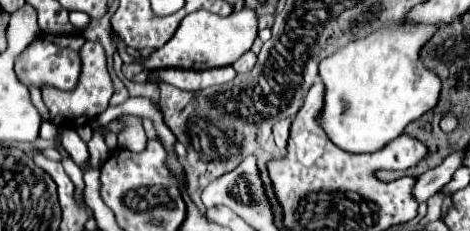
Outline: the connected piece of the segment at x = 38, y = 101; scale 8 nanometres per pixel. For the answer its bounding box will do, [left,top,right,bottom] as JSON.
[29,87,50,121]

